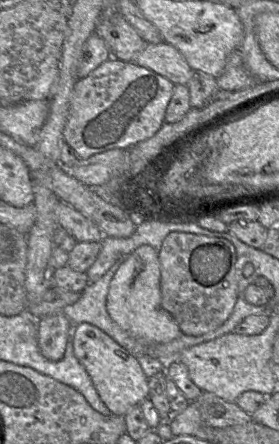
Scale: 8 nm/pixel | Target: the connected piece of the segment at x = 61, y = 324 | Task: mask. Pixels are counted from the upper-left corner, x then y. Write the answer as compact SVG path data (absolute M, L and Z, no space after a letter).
M57 312L37 319L37 342L42 355L50 361L63 358L68 335L73 325L62 313Z

